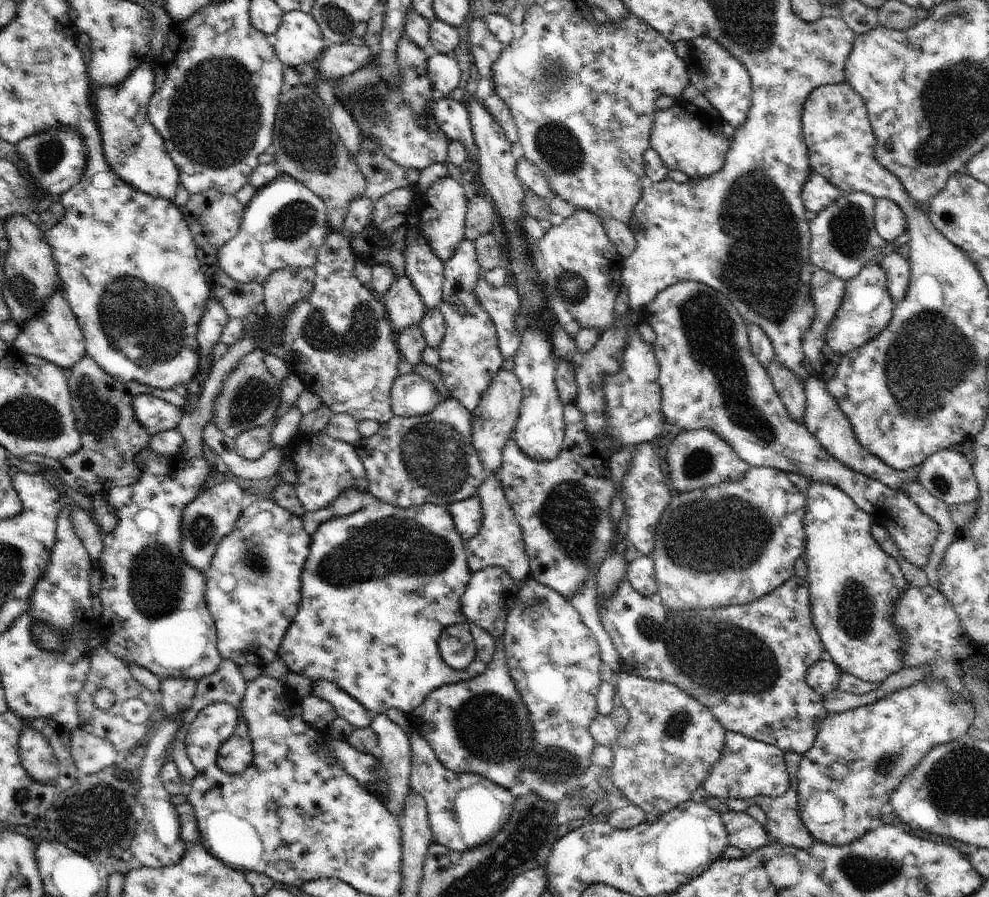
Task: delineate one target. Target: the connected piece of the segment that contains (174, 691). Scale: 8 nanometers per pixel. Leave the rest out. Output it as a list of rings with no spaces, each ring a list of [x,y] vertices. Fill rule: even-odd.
[[[166,677],[161,681],[158,704],[163,708],[165,719],[175,717],[190,708],[197,691],[198,681],[189,678]]]

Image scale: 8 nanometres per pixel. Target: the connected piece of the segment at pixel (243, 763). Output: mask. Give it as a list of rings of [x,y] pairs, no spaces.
[[[244,718],[239,720],[233,735],[219,748],[219,767],[228,774],[241,773],[253,759],[253,746]]]

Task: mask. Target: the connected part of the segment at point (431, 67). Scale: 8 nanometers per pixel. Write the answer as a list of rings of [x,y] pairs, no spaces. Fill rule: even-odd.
[[[432,51],[427,60],[427,71],[436,94],[450,96],[454,88],[464,82],[466,72],[460,64],[451,54]]]

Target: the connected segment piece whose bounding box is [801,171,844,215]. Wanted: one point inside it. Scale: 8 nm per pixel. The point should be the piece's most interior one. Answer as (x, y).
(817, 193)

